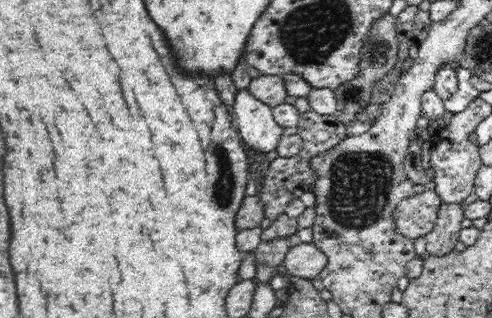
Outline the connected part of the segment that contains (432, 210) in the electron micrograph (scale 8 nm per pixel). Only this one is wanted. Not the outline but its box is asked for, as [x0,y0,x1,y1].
[394,186,443,240]

